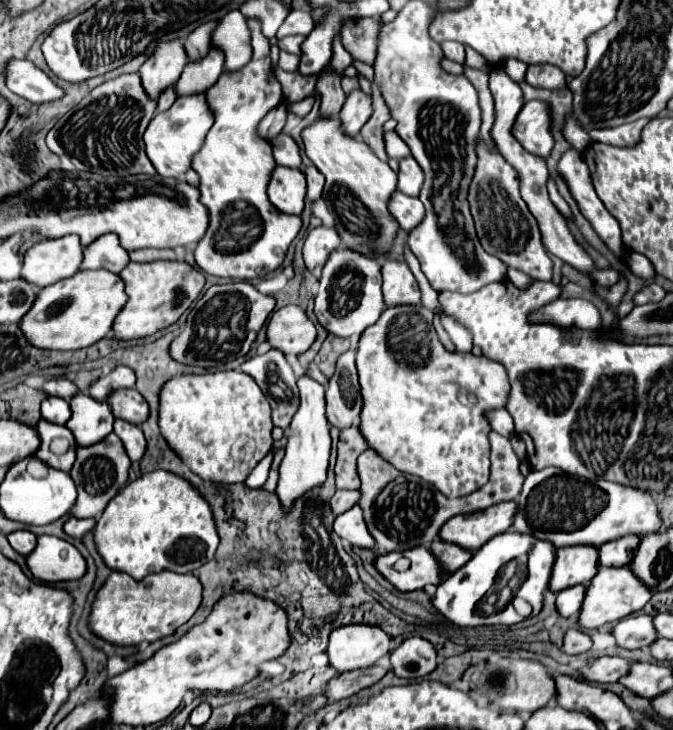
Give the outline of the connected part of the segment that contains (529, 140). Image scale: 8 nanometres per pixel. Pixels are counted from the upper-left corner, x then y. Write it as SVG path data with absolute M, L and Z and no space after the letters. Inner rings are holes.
M527 101L513 123L513 135L525 151L545 159L553 149L549 107L543 101Z

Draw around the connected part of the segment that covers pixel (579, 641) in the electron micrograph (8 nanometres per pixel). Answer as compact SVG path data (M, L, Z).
M569 629L565 633L563 651L569 655L575 655L575 647L591 647L591 637L581 629Z

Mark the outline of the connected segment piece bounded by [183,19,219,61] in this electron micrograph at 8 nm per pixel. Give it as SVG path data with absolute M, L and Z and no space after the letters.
M213 19L213 21L207 21L203 25L199 25L197 29L193 29L193 33L189 33L183 41L185 45L185 51L189 55L191 61L195 59L201 59L207 51L209 51L209 43L211 43L211 33L215 31L215 27L219 25L219 19Z

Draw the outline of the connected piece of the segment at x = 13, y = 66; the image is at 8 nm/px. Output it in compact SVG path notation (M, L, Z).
M25 59L7 61L5 83L13 93L25 97L31 103L45 103L63 97L63 91L41 69Z

